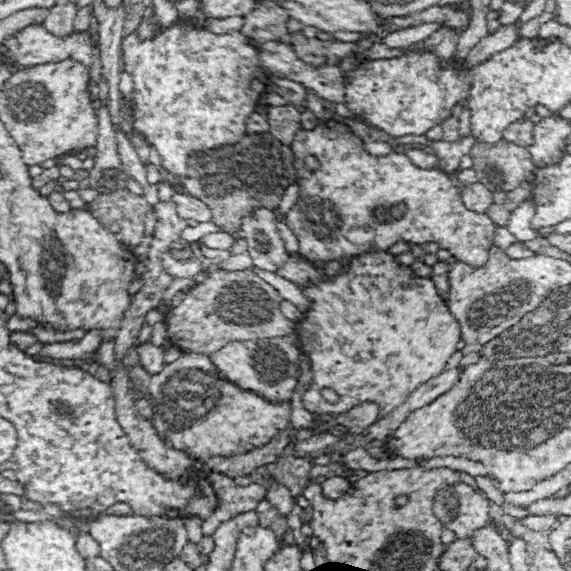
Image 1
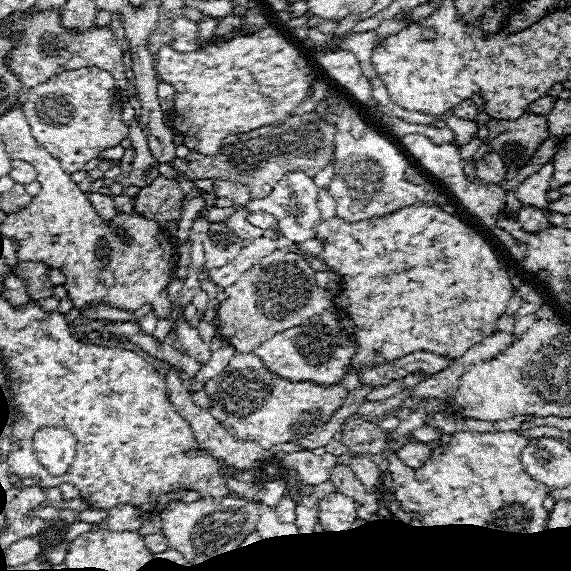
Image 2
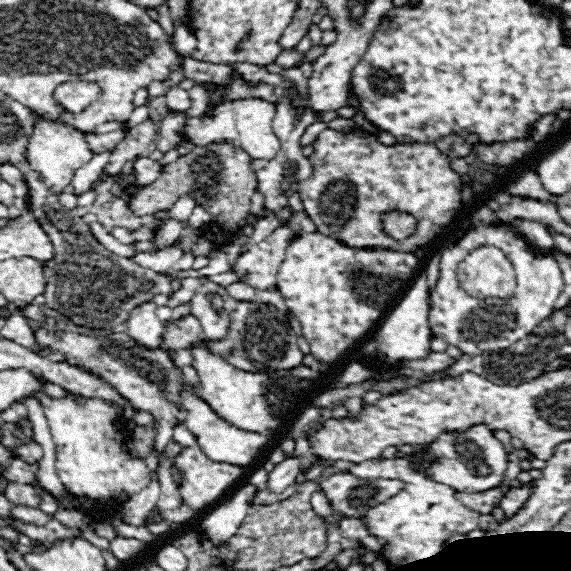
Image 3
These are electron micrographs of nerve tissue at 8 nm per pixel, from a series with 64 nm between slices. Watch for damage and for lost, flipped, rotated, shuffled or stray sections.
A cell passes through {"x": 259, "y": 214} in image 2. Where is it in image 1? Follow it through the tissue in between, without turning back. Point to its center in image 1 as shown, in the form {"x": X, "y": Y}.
{"x": 219, "y": 241}

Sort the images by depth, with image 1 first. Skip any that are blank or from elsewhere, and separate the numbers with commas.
1, 2, 3

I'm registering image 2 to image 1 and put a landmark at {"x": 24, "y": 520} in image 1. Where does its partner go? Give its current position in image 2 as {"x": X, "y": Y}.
{"x": 89, "y": 536}

